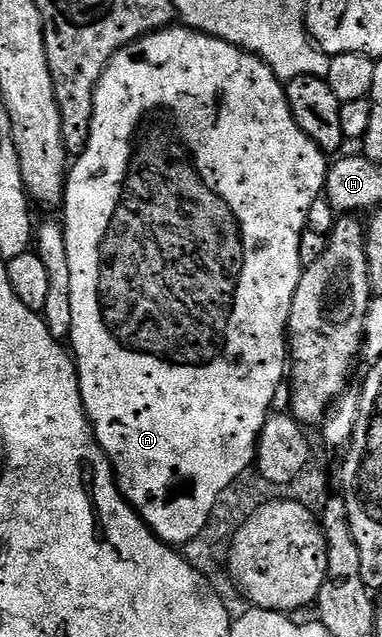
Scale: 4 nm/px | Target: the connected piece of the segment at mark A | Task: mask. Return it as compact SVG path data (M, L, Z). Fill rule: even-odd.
M174 28L160 29L156 33L150 33L147 37L140 38L139 41L134 41L131 45L125 45L108 63L108 67L94 92L92 127L90 128L90 138L86 144L86 150L77 154L75 161L78 162L75 165L73 162L68 169L66 196L64 198L64 210L66 209L64 228L68 251L68 271L72 275L72 331L68 338L68 345L72 350L74 363L78 367L78 382L82 392L82 402L86 408L86 416L90 419L90 425L94 429L94 437L97 439L99 447L104 450L110 461L118 482L118 489L126 498L126 502L138 512L142 522L163 543L171 547L184 547L189 541L196 539L200 535L200 531L204 531L204 527L208 523L216 503L221 501L223 493L255 464L258 436L262 433L267 417L275 408L274 396L277 395L278 388L282 385L282 377L284 381L288 373L288 319L292 311L292 299L296 295L296 287L300 283L304 268L300 263L300 235L304 231L304 223L308 219L308 211L311 209L312 203L316 203L316 199L323 196L326 187L328 157L315 141L308 139L308 135L304 135L304 131L300 131L286 98L286 86L272 71L272 67L268 67L268 63L261 61L254 53L246 53L240 47L236 47L219 37L202 33L199 29Z

